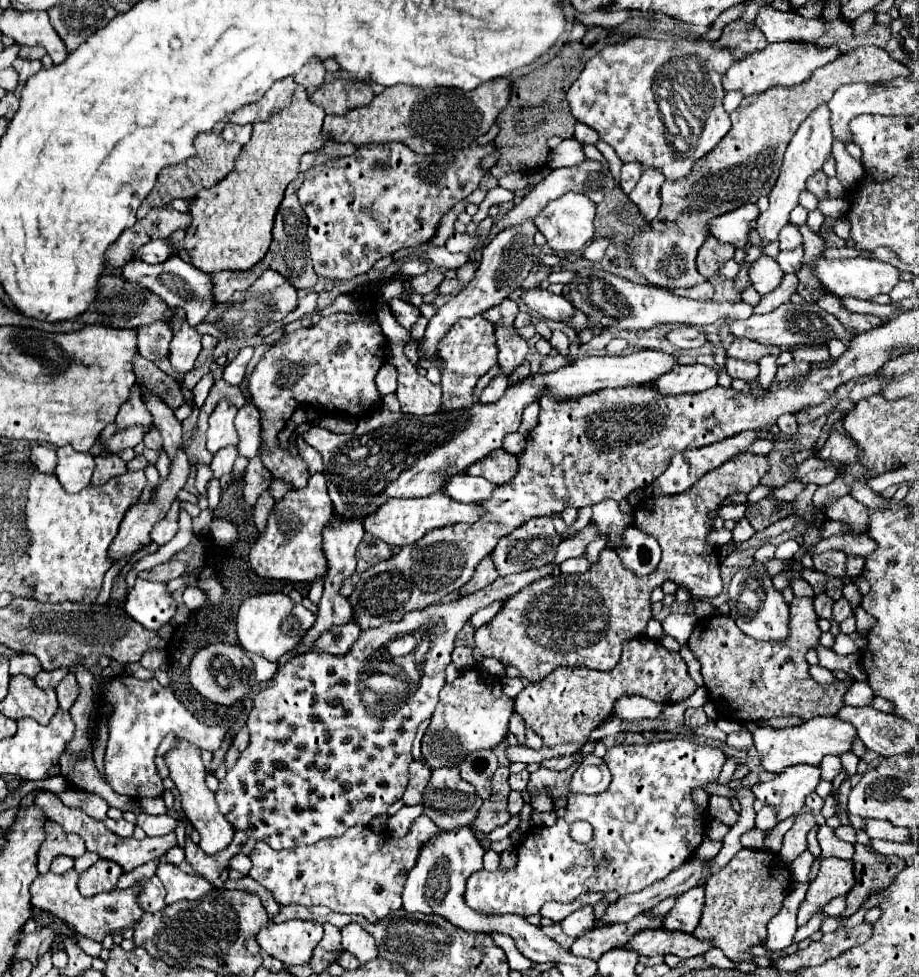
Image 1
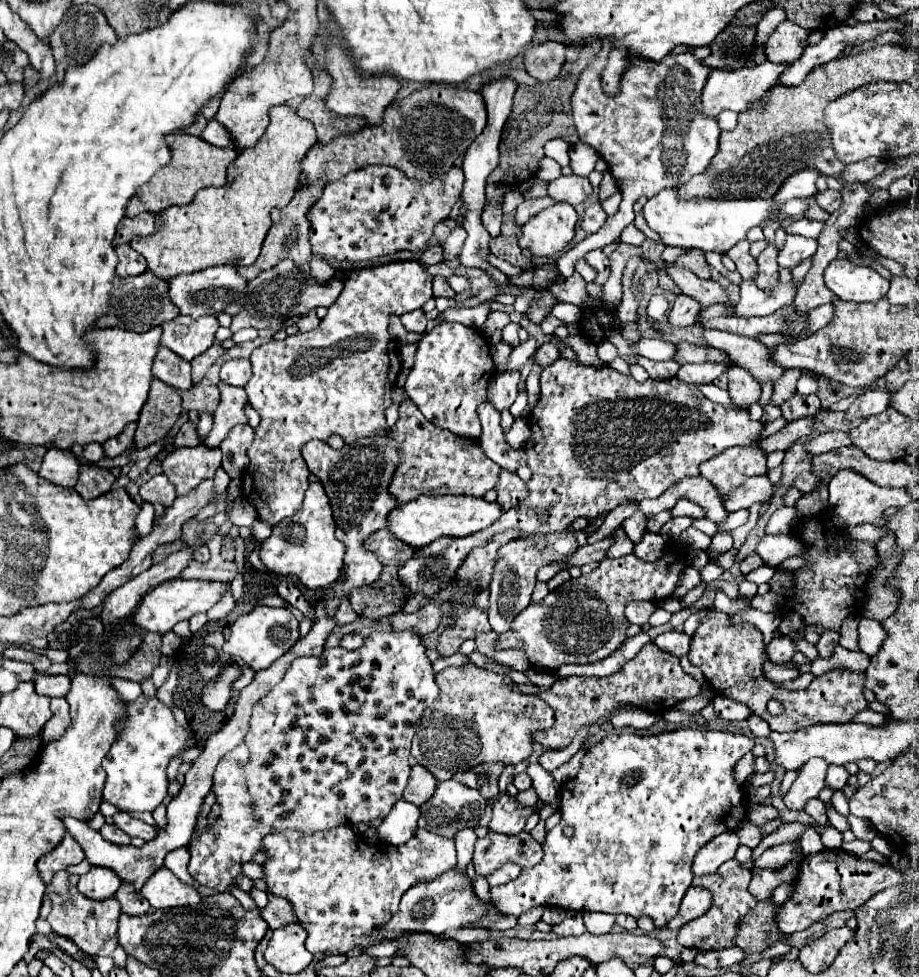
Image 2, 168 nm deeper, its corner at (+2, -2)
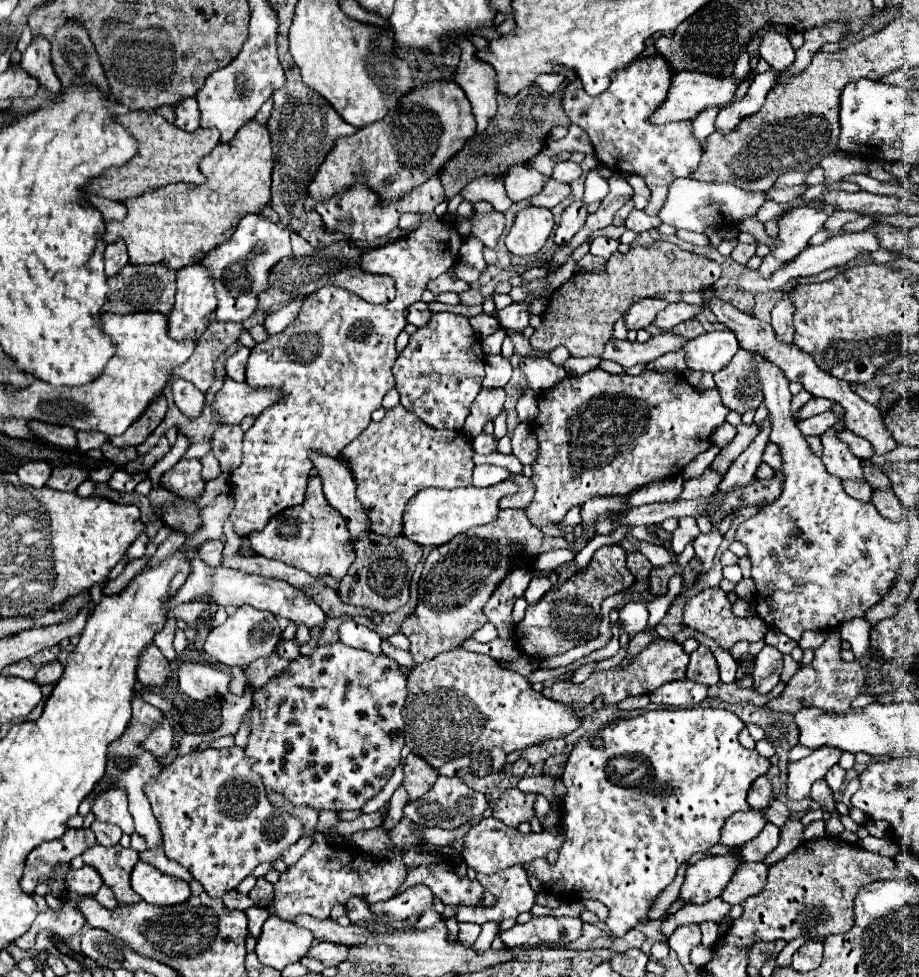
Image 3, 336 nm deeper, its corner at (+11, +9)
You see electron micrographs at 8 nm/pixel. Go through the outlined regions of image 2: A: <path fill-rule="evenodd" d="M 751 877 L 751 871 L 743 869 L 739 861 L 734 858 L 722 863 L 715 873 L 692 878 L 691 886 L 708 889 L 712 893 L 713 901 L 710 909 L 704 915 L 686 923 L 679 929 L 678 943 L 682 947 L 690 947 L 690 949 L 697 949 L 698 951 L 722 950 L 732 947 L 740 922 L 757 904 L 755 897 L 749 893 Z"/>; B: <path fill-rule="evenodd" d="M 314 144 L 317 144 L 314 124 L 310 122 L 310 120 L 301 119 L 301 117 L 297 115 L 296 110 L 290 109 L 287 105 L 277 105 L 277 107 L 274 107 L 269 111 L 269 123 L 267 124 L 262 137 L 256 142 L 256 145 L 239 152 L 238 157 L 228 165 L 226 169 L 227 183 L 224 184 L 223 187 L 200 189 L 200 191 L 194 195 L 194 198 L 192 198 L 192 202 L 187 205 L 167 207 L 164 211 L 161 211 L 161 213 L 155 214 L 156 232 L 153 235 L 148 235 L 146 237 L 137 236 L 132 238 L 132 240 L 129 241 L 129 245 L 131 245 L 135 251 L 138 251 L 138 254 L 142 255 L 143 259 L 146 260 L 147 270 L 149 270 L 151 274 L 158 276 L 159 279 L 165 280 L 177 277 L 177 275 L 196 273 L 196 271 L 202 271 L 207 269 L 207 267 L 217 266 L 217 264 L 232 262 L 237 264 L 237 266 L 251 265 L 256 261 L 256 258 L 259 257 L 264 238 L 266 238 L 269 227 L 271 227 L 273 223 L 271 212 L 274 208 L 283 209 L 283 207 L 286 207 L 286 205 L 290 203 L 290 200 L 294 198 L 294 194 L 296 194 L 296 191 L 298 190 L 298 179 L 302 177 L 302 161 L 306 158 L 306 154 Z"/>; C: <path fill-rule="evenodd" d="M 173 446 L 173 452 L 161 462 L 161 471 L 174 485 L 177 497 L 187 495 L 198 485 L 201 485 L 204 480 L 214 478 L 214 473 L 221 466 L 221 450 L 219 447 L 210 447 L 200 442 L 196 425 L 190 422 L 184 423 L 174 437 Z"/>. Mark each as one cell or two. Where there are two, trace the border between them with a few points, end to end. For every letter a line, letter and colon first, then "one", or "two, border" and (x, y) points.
A: one
B: one
C: two, border (201, 443), (195, 446), (181, 446), (173, 450)

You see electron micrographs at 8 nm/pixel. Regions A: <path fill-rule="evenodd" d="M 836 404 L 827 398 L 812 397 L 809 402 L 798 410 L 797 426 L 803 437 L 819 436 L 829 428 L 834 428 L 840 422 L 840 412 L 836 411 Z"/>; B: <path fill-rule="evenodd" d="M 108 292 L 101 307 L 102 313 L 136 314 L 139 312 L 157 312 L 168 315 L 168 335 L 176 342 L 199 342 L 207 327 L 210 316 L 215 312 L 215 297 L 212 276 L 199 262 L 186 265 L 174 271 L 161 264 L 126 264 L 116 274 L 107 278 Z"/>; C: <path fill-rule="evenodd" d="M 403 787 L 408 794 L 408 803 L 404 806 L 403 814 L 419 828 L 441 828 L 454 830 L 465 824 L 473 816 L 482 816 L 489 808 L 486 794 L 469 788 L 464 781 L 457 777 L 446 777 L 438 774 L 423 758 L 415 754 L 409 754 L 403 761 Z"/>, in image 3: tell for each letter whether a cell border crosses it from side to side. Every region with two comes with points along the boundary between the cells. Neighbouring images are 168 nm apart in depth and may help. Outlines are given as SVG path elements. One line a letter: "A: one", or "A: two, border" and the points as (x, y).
A: two, border (834, 409), (816, 414), (798, 421)
B: two, border (177, 271), (175, 275), (174, 304), (168, 314)
C: two, border (440, 775), (423, 795), (408, 801)

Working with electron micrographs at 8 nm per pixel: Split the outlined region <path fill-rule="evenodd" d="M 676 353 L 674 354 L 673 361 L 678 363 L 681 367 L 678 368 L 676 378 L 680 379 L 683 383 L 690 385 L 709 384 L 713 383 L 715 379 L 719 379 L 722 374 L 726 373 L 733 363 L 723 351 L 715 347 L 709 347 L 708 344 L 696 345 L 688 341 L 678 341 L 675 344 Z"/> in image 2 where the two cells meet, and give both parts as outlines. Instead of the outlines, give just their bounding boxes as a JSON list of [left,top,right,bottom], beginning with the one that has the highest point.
[[673,341,733,366],[676,363,729,385]]

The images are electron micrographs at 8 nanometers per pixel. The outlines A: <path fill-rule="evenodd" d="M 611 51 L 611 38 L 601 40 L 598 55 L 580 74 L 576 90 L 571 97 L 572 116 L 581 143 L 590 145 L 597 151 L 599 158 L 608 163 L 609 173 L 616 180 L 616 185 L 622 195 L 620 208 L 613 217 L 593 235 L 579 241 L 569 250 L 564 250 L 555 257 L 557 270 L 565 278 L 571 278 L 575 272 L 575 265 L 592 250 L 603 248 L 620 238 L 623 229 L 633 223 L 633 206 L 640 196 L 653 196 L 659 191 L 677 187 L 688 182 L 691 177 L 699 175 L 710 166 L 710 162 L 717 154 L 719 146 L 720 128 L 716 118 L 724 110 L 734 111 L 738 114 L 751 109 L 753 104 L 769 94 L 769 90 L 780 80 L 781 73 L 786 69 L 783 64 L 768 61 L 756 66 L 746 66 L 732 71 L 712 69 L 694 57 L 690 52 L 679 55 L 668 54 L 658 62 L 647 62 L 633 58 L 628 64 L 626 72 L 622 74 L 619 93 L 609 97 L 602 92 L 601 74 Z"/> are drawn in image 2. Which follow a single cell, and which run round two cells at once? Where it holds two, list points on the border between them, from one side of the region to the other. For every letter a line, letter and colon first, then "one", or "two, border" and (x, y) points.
A: two, border (712, 69), (707, 74), (701, 89), (698, 110), (705, 117), (714, 118)

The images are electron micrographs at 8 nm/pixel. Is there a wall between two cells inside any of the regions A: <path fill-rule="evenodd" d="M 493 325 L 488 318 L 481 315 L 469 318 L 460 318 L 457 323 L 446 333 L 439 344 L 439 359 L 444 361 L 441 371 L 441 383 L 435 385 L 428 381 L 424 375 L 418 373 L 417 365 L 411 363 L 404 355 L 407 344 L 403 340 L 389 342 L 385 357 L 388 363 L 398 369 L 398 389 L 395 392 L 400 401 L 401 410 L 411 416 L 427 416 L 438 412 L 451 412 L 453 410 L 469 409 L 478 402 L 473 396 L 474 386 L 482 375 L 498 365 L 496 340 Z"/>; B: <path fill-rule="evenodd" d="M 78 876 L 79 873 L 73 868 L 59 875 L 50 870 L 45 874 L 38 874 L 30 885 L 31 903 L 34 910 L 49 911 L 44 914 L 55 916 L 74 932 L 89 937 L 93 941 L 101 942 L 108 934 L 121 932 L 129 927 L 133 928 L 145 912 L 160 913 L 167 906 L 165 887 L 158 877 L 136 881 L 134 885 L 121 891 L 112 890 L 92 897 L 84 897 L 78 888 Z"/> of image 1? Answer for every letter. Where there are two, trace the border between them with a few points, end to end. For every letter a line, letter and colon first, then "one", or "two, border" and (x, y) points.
A: two, border (439, 384), (442, 394), (441, 411)
B: two, border (141, 881), (138, 901), (139, 906), (144, 912)

